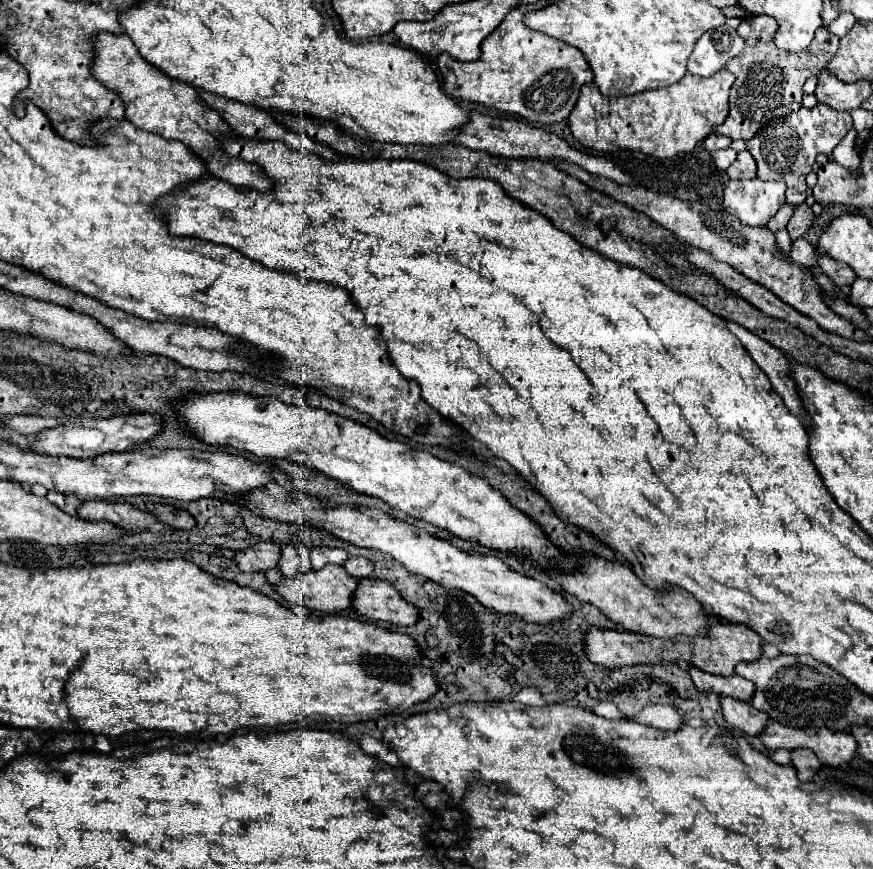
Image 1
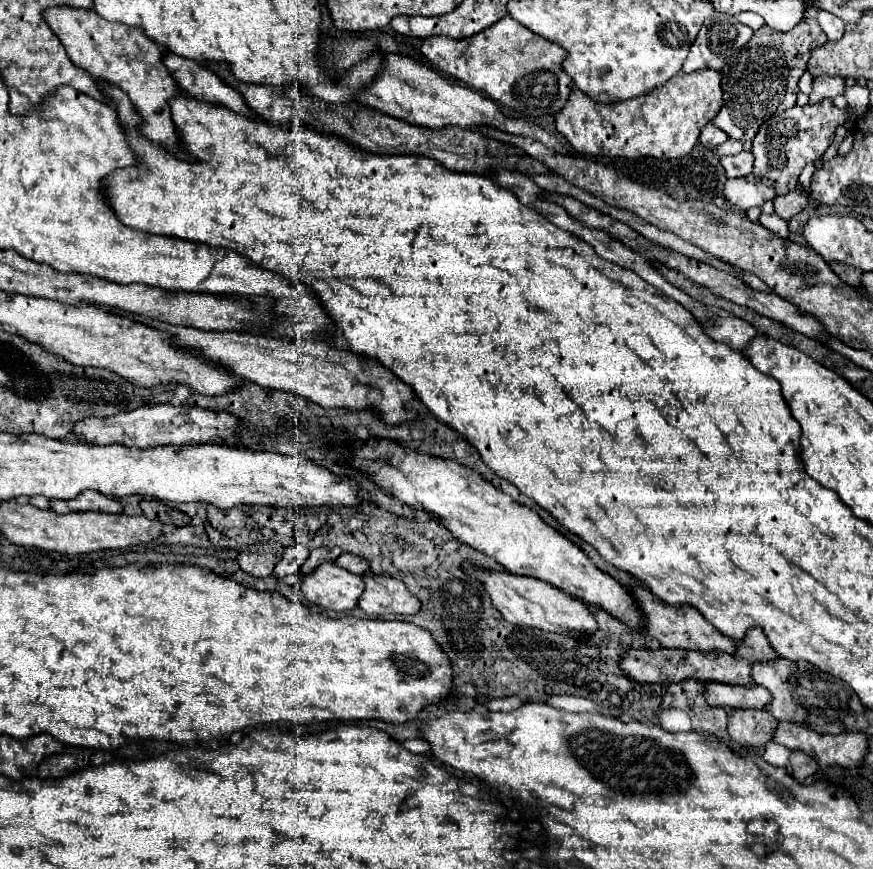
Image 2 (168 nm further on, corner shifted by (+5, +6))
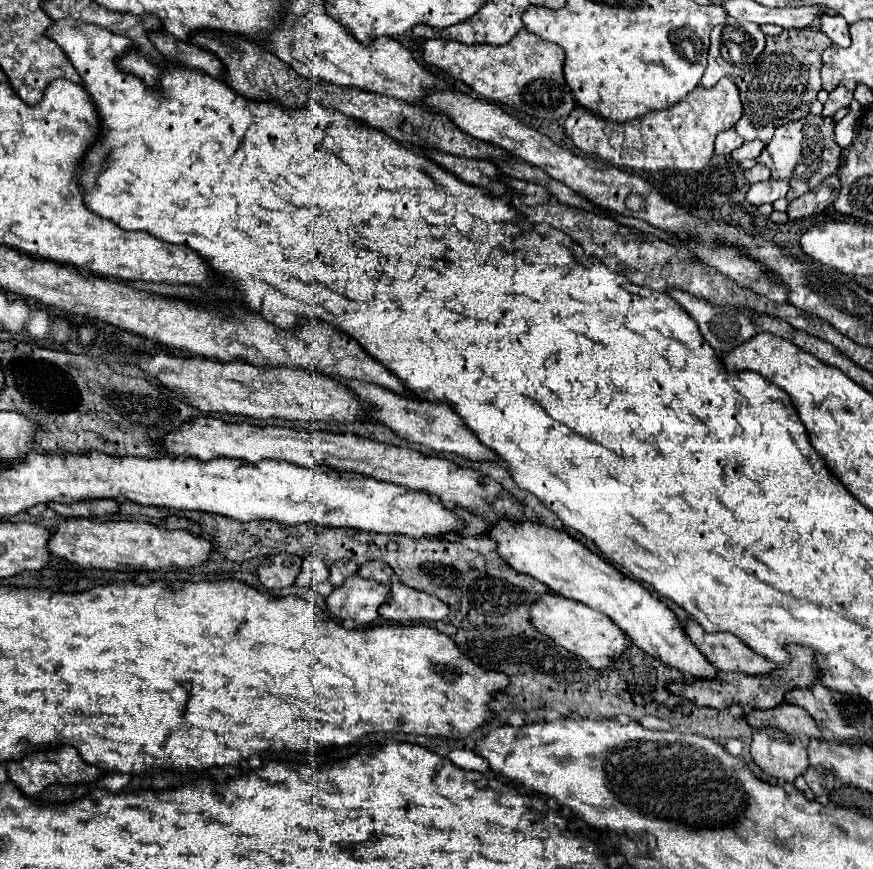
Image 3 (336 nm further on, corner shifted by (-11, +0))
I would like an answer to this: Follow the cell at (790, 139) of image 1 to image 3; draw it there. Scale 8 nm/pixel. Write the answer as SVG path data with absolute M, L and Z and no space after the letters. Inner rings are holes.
M808 114L804 120L776 128L774 138L766 144L764 152L758 156L758 162L764 162L770 168L774 180L786 180L790 184L786 198L794 200L806 192L816 190L824 178L838 170L840 150L842 148L834 140L832 118Z

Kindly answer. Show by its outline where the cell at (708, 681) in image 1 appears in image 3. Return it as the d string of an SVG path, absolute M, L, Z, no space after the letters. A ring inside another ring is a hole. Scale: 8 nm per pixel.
M782 704L780 708L772 710L754 710L746 716L746 722L752 728L780 728L782 732L788 732L788 736L822 738L820 730L816 728L816 722L808 716L808 712L792 704Z

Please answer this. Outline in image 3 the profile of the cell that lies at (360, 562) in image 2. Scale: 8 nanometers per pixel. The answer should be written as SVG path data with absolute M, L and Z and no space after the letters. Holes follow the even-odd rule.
M366 562L366 564L360 566L358 576L366 578L366 580L376 580L376 582L388 584L388 582L392 582L394 570L384 562Z

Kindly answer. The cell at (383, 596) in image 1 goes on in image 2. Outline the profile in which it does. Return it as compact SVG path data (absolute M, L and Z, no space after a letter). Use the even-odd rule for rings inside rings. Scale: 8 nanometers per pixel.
M364 574L366 590L360 596L358 606L368 618L390 618L390 616L410 616L420 610L420 600L410 594L402 580L392 576Z

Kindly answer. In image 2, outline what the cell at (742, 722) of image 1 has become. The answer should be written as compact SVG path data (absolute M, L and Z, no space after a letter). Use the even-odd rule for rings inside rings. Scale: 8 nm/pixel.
M732 710L728 716L728 734L744 746L764 746L772 740L778 720L766 710Z

